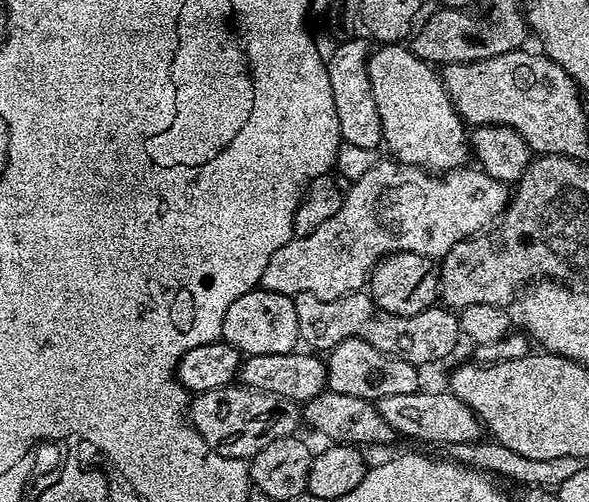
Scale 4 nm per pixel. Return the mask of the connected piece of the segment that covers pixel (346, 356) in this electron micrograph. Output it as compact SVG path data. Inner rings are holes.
M349 338L330 349L326 353L325 363L327 365L327 388L337 394L349 394L349 398L377 402L381 398L389 398L393 394L413 394L420 391L421 388L421 384L419 384L420 369L416 365L405 362L396 356L386 356L381 350L377 350L377 346L369 346L369 342L365 342L361 338Z

